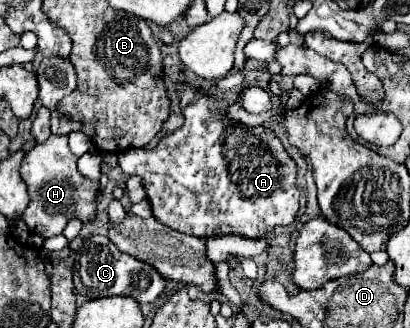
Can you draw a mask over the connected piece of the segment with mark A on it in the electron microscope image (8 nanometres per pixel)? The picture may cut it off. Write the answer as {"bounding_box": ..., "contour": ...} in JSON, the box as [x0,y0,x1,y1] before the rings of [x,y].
{"bounding_box":[118,82,300,238],"contour":[[[178,82],[174,84],[174,90],[178,94],[196,94],[194,102],[182,108],[182,114],[186,118],[184,126],[158,142],[156,148],[128,148],[118,154],[122,172],[142,178],[154,218],[164,226],[198,238],[220,234],[264,238],[274,230],[274,226],[292,224],[298,214],[300,198],[300,190],[296,186],[296,164],[286,154],[282,142],[274,136],[274,132],[264,126],[252,128],[228,118],[220,118],[226,116],[224,110],[228,108],[228,102],[210,98],[202,92],[202,88],[190,82]]]}

